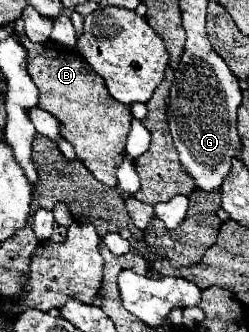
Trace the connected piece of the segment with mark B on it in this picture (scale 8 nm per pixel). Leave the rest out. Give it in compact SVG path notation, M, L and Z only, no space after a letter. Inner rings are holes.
M24 39L24 45L30 55L28 71L40 89L38 107L58 117L62 123L62 137L74 145L76 157L90 173L108 187L116 187L116 169L124 161L126 139L132 127L130 109L108 95L102 77L82 59L78 49L64 47L56 41L32 43Z

